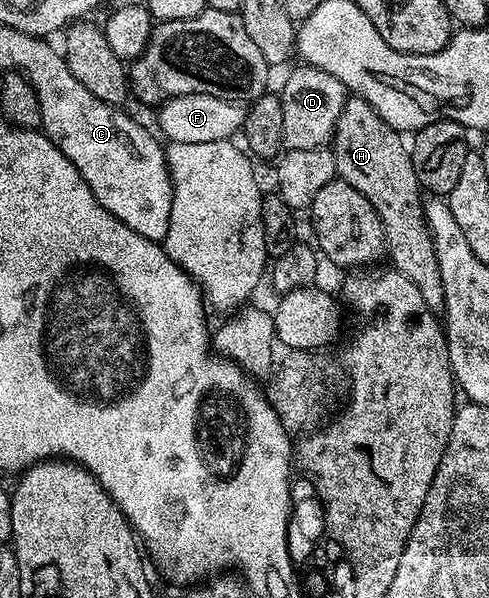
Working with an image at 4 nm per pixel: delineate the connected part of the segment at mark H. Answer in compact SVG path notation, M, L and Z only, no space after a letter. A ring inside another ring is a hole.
M351 95L347 99L341 118L334 127L332 151L336 162L337 179L348 182L376 210L386 235L388 257L395 269L420 290L420 298L430 311L438 314L445 305L444 286L434 253L434 243L426 230L424 190L418 185L416 170L412 166L410 149L403 133L396 131L364 98Z

